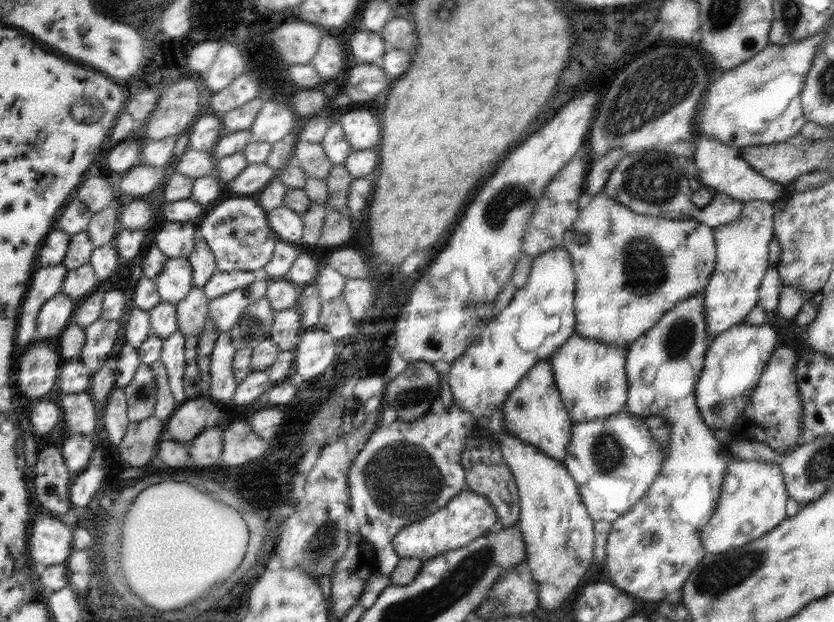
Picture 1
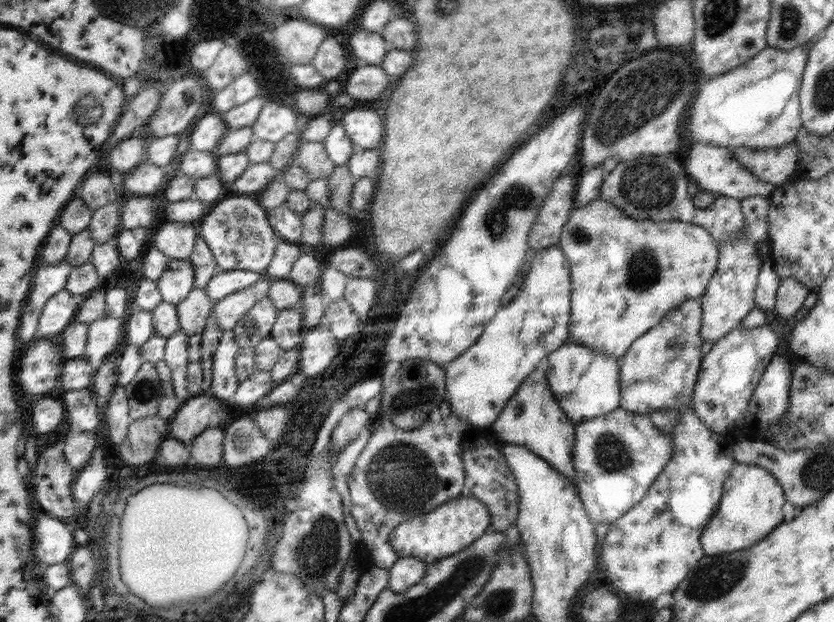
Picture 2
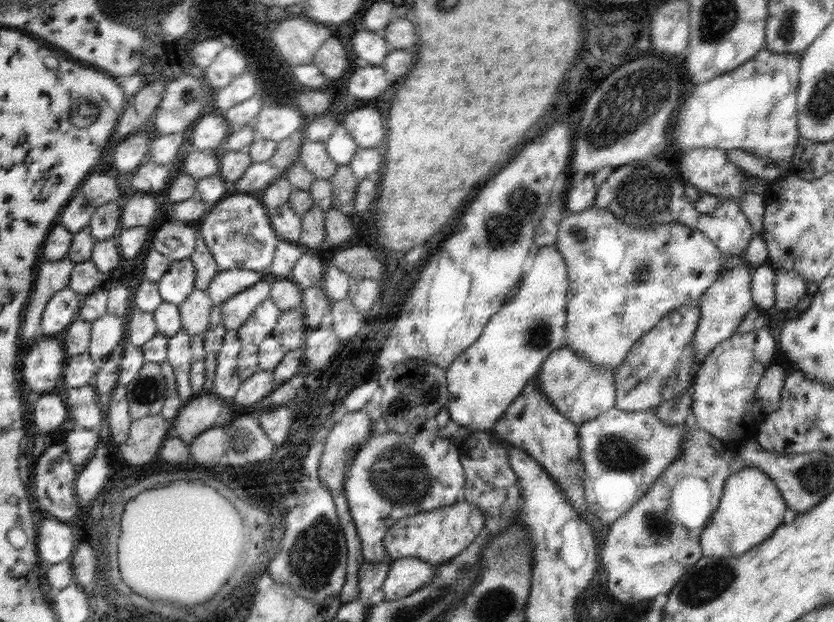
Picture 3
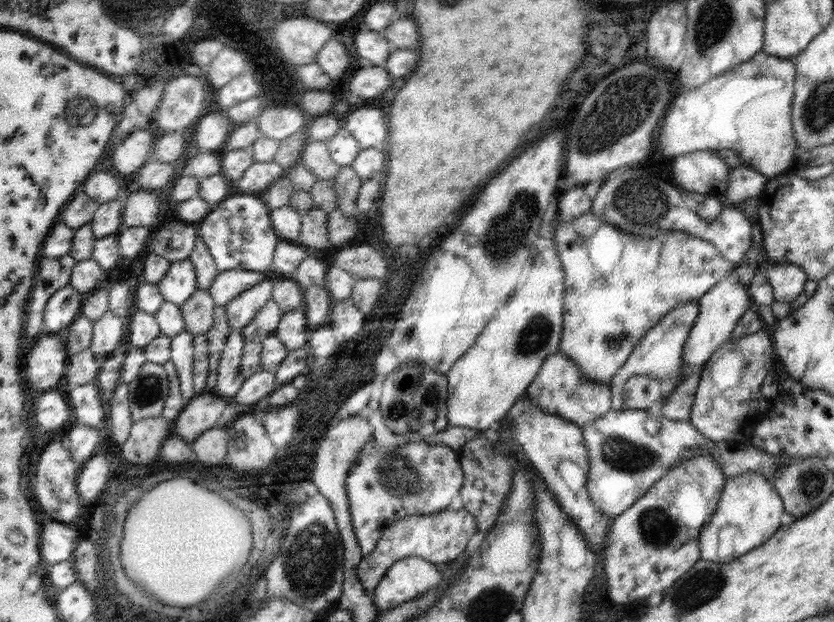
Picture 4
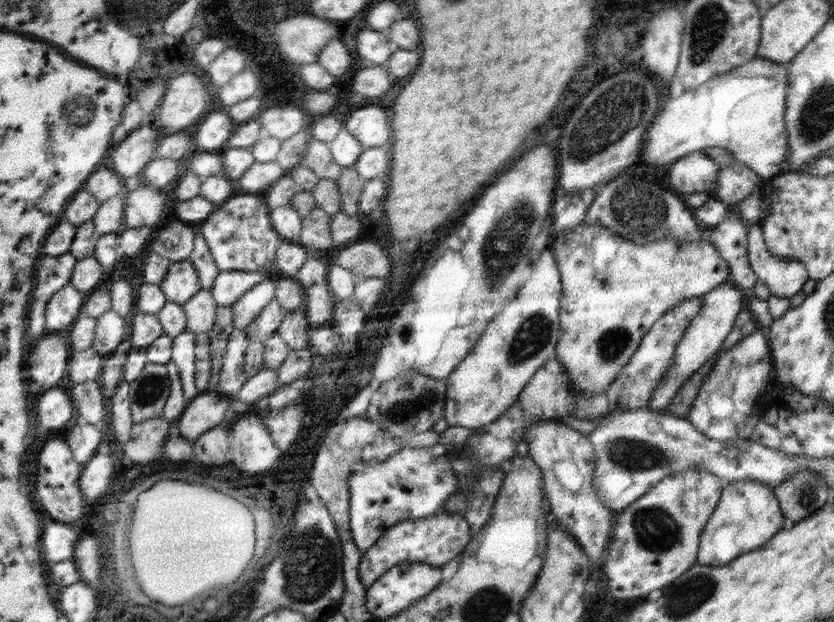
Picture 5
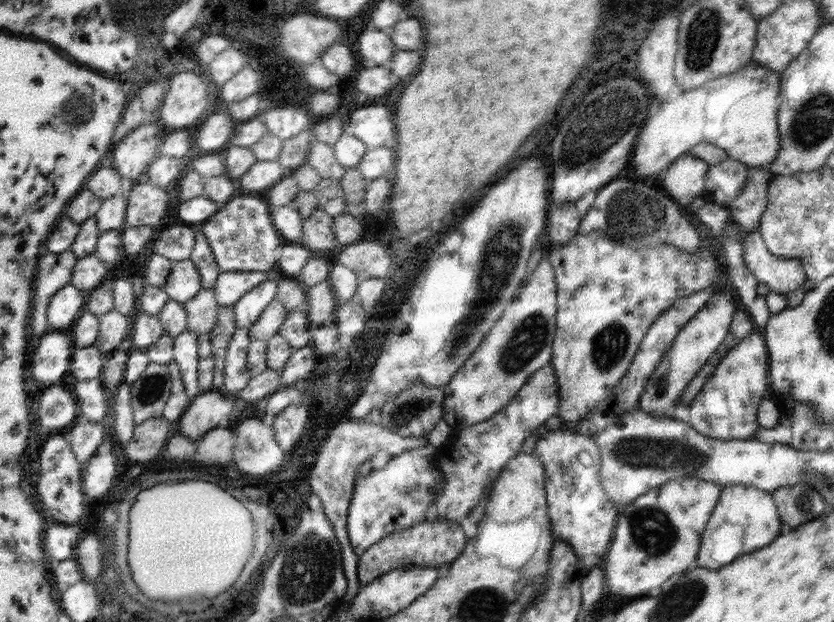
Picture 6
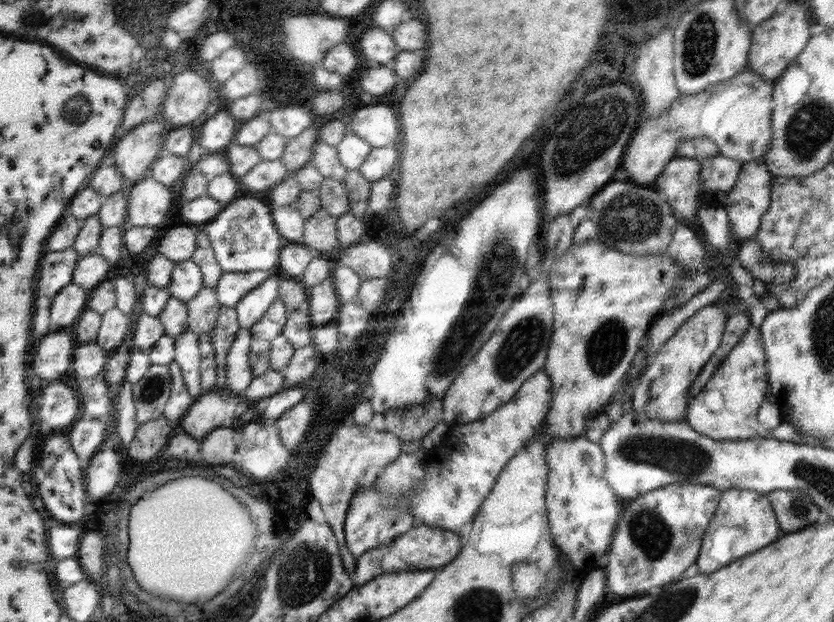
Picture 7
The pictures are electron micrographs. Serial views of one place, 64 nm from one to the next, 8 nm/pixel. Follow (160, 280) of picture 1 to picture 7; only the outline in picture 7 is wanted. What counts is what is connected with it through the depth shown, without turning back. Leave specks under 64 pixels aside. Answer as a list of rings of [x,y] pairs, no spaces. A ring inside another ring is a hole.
[[[192,259],[176,261],[168,283],[170,296],[188,302],[204,288],[203,274]]]

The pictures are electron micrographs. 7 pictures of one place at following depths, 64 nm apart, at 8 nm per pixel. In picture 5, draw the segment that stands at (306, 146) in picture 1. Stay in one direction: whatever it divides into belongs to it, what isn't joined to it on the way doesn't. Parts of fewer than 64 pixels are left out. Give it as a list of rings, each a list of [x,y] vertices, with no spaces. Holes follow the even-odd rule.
[[[310,140],[300,164],[310,168],[319,179],[336,181],[342,172],[341,167],[332,159],[327,143],[319,140]]]

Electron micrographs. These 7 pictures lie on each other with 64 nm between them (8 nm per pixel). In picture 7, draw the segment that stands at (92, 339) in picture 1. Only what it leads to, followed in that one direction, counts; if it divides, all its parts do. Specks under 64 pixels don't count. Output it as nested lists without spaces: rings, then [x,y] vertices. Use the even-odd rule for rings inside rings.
[[[114,307],[101,314],[101,327],[94,342],[107,352],[120,346],[126,332],[133,325],[133,318],[122,314]]]

